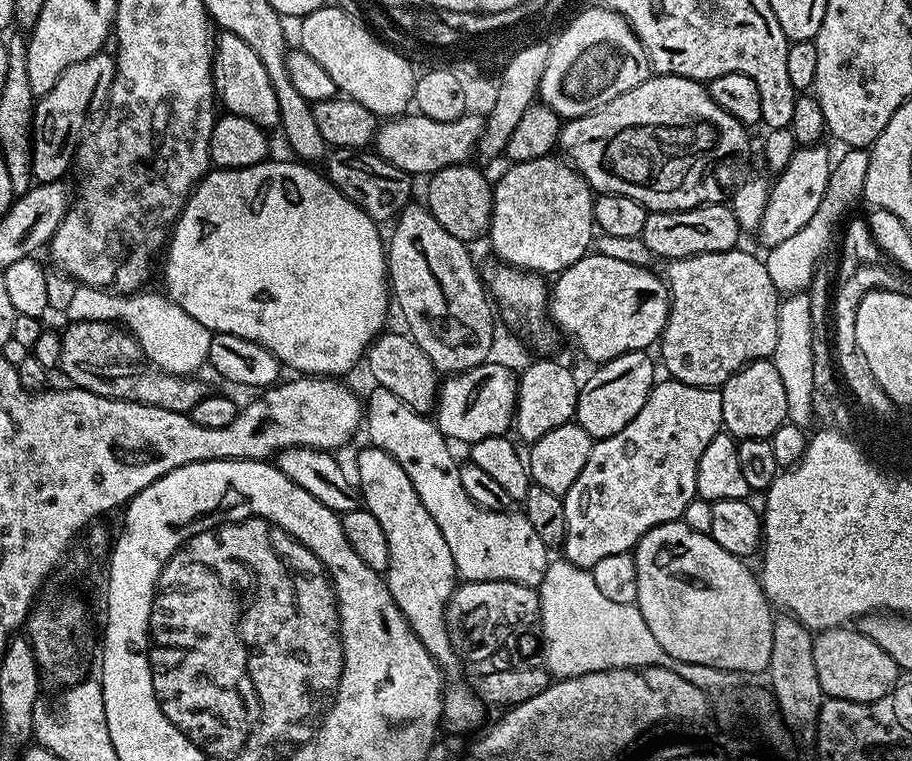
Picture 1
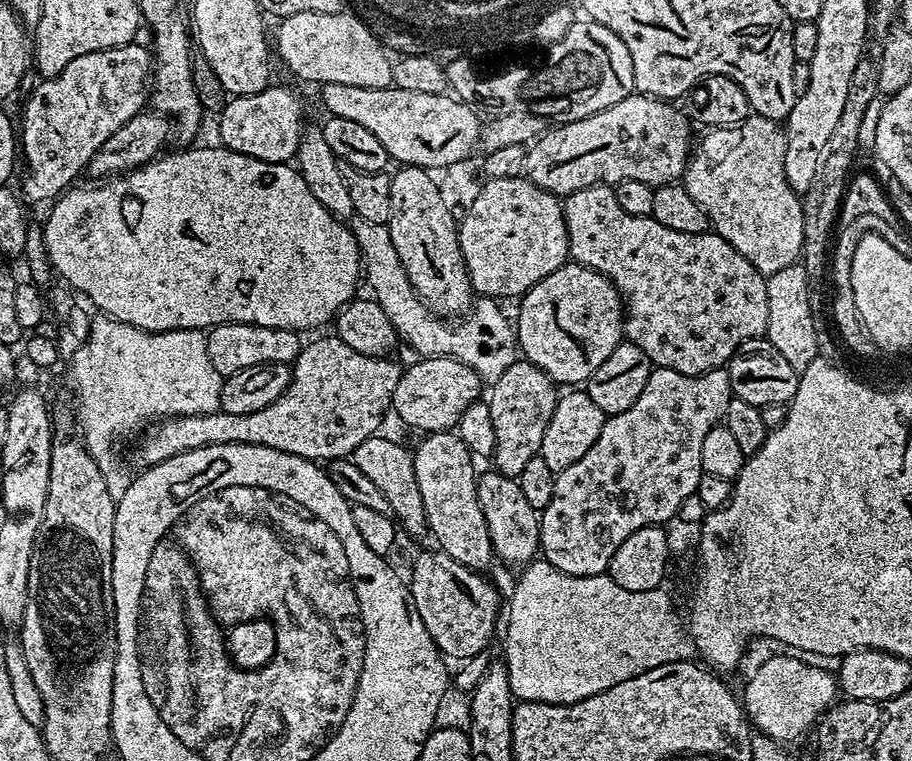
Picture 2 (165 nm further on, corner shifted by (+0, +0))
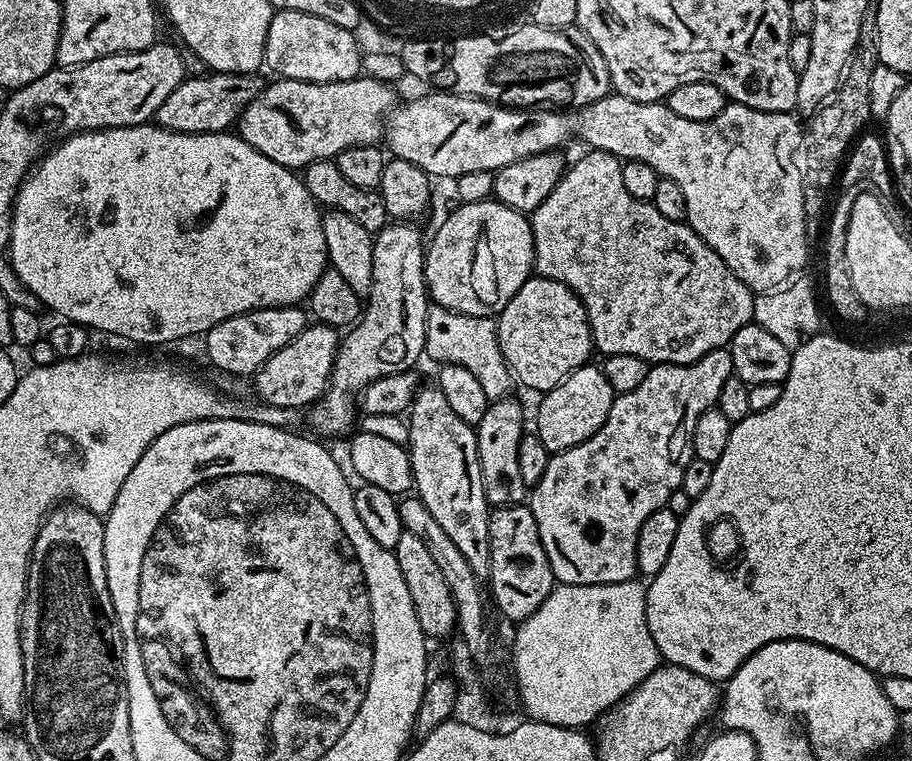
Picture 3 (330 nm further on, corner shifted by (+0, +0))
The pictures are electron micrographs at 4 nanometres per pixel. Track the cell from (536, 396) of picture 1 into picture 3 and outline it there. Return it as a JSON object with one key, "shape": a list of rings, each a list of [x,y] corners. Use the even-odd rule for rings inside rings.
{"shape":[[[512,399],[491,401],[486,414],[482,414],[482,422],[475,425],[482,490],[492,508],[505,508],[511,504],[525,503],[526,500],[526,485],[522,482],[522,470],[518,467],[518,450],[526,435],[524,408]]]}

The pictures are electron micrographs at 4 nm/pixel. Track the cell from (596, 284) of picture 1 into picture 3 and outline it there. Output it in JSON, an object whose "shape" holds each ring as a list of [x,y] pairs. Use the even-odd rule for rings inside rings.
{"shape":[[[535,274],[529,276],[518,294],[514,294],[510,302],[506,302],[506,306],[495,317],[495,322],[501,354],[504,355],[510,372],[520,384],[524,383],[526,387],[533,388],[536,394],[549,392],[551,388],[558,386],[564,377],[593,359],[594,345],[588,315],[582,302],[563,282],[554,282],[550,278]]]}

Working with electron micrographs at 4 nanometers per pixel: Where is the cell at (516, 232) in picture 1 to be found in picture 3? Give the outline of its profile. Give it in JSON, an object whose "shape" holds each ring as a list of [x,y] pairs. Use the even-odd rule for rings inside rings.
{"shape":[[[495,198],[457,207],[426,244],[424,277],[431,303],[464,315],[495,317],[533,275],[531,219]]]}

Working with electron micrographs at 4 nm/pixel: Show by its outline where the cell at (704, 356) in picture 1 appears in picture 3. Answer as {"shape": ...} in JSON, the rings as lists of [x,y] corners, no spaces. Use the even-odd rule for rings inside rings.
{"shape":[[[595,150],[585,151],[581,160],[567,165],[564,177],[546,194],[546,198],[530,213],[532,233],[534,234],[534,272],[537,276],[545,276],[554,282],[563,282],[577,296],[588,315],[588,325],[592,328],[592,343],[601,357],[607,358],[614,354],[634,354],[638,358],[654,364],[692,364],[698,358],[710,354],[719,348],[727,348],[732,343],[734,334],[742,330],[742,326],[753,323],[754,293],[747,288],[706,246],[706,242],[686,222],[665,218],[649,201],[634,198],[634,194],[626,194],[626,185],[622,182],[622,161],[608,152]]]}

